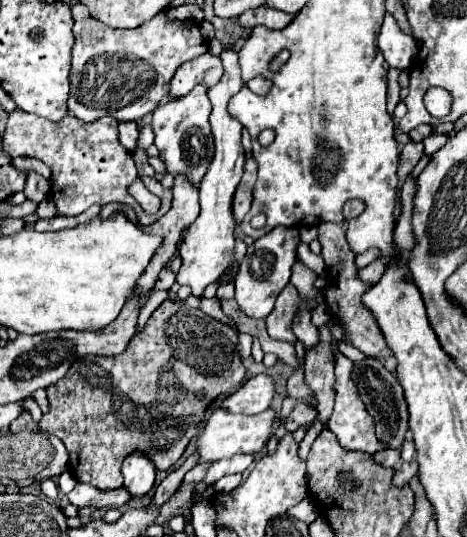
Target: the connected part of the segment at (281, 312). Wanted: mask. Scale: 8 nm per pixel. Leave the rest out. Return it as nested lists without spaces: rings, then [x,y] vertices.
[[[288,283],[284,287],[284,291],[278,295],[274,311],[268,315],[268,333],[272,339],[288,341],[292,345],[298,341],[292,331],[292,323],[294,323],[296,313],[300,311],[302,303],[304,303],[304,299],[296,291],[296,287],[292,283]]]

